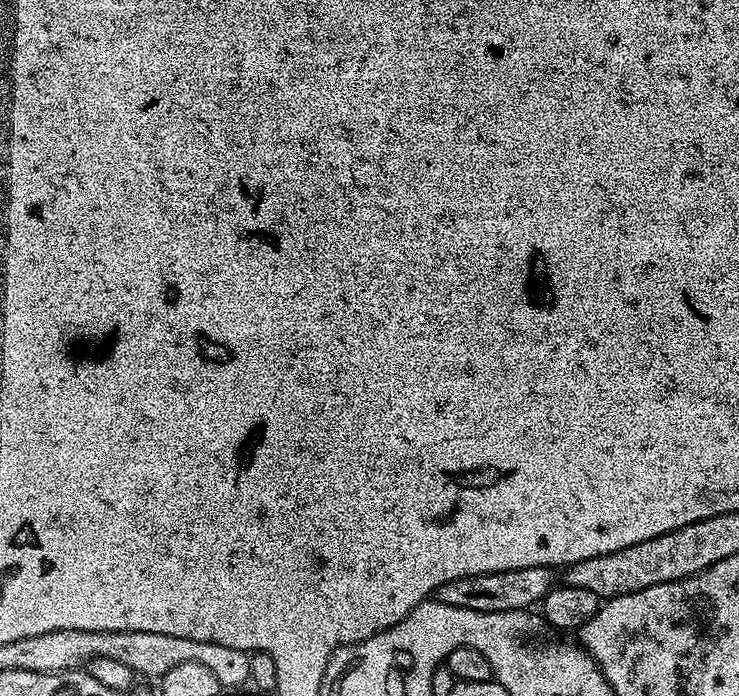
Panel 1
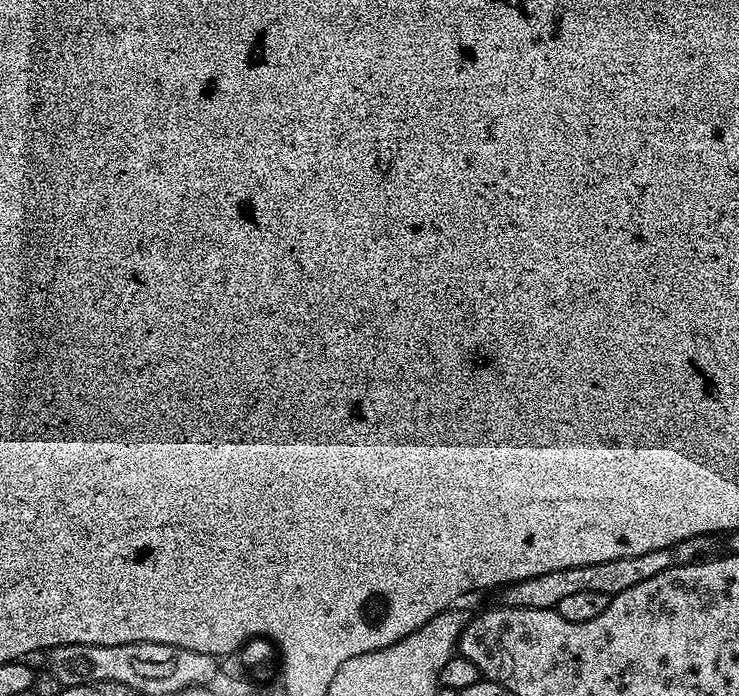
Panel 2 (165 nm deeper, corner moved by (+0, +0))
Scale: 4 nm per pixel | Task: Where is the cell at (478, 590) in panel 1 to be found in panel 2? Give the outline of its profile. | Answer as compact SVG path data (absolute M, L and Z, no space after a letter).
M711 535L695 536L678 542L673 548L650 550L650 554L634 554L630 558L610 558L610 562L594 562L586 566L570 566L566 570L550 570L546 574L538 574L538 578L515 580L503 589L503 603L510 608L556 608L562 598L575 593L596 592L608 597L622 594L622 590L630 590L630 586L638 586L638 582L646 582L646 578L654 578L654 574L662 574L662 570L677 568L680 564L694 564L707 557L712 548Z

